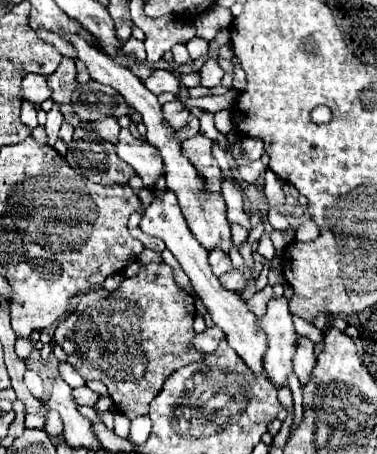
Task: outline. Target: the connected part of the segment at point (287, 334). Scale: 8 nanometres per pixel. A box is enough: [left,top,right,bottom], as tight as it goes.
[256,296,298,388]

